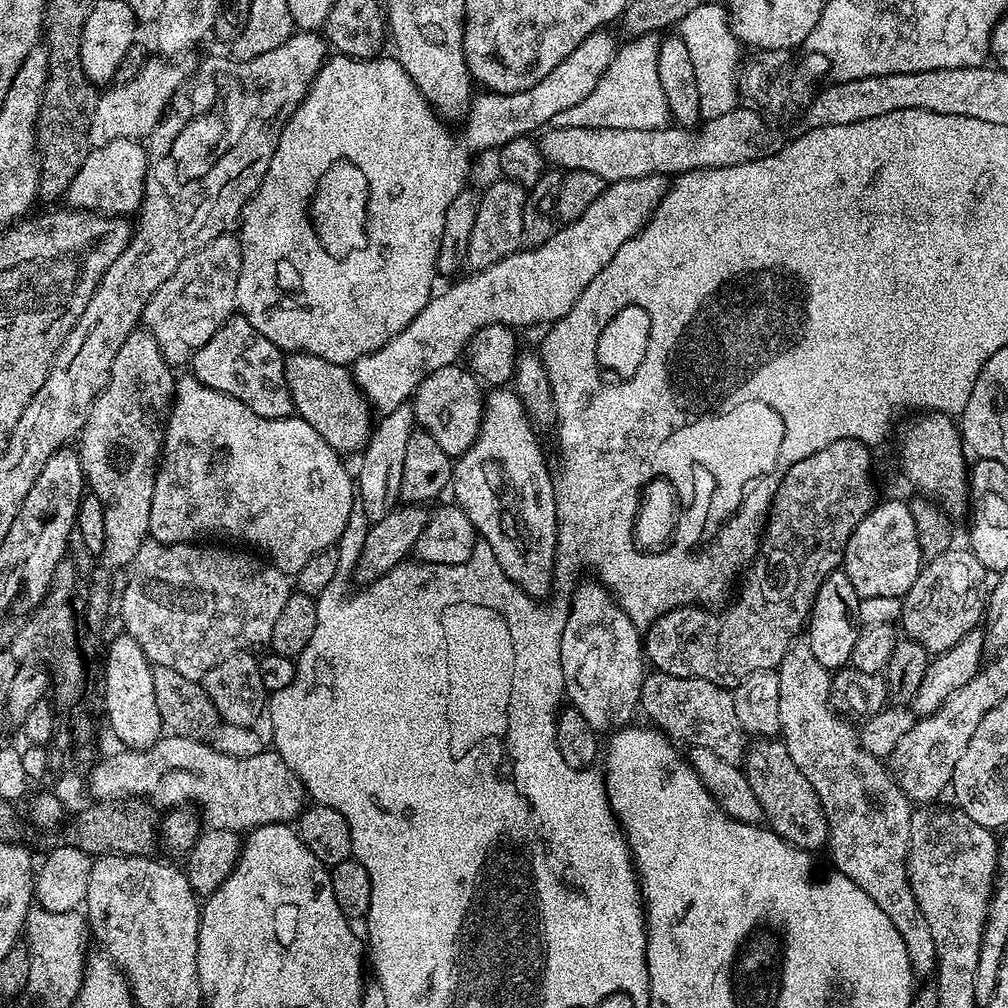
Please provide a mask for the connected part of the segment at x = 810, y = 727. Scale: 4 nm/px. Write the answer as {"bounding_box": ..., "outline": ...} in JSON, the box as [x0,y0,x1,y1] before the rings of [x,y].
{"bounding_box":[778,638,936,977],"outline":[[[797,638],[793,640],[792,645],[788,647],[788,652],[782,658],[779,666],[778,690],[780,697],[778,698],[778,718],[780,719],[779,735],[782,737],[786,750],[790,754],[790,759],[794,762],[794,766],[798,766],[798,770],[802,770],[802,774],[806,774],[806,782],[810,782],[810,786],[814,786],[814,794],[818,794],[822,810],[826,814],[826,822],[828,823],[828,843],[827,851],[832,851],[831,863],[837,872],[841,872],[846,878],[850,878],[850,882],[854,882],[854,886],[858,886],[865,894],[874,902],[874,906],[878,906],[878,910],[882,910],[882,914],[886,914],[886,918],[890,918],[890,922],[894,922],[894,926],[898,930],[898,934],[902,934],[902,942],[906,942],[906,954],[910,954],[910,966],[913,973],[917,977],[931,977],[936,971],[936,943],[934,942],[934,934],[930,934],[930,922],[926,922],[926,918],[922,914],[922,910],[918,906],[918,902],[914,898],[914,890],[908,881],[908,847],[910,846],[910,826],[912,825],[912,813],[914,811],[913,801],[900,789],[898,782],[892,777],[891,771],[881,757],[870,754],[860,741],[860,733],[855,727],[851,728],[847,724],[845,717],[837,712],[832,706],[832,677],[833,673],[822,666],[822,662],[818,662],[818,658],[814,658],[814,650],[810,650],[807,639]]]}

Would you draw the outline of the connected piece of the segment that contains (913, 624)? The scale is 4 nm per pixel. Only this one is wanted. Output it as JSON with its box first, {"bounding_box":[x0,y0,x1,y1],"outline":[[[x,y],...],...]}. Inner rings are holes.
{"bounding_box":[898,547,990,654],"outline":[[[963,547],[947,548],[945,552],[938,554],[938,558],[927,561],[921,567],[918,578],[914,578],[914,586],[910,586],[908,593],[902,597],[898,617],[899,627],[902,632],[904,627],[903,635],[907,639],[918,642],[918,646],[922,646],[929,654],[939,654],[950,650],[950,646],[958,646],[963,636],[970,634],[970,630],[978,627],[986,616],[986,585],[989,583],[990,573],[982,566],[982,562],[978,562],[971,547]]]}

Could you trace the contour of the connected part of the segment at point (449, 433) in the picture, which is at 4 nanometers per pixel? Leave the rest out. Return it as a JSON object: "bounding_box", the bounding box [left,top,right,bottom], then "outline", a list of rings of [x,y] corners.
{"bounding_box":[411,363,484,458],"outline":[[[459,363],[442,366],[442,370],[434,370],[416,388],[416,393],[411,398],[414,418],[417,425],[446,450],[446,454],[459,458],[476,440],[480,432],[480,418],[484,410],[482,399],[481,381],[477,380],[467,367]]]}

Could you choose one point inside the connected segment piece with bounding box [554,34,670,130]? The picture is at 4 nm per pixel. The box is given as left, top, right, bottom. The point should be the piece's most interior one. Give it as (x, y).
(628, 97)

